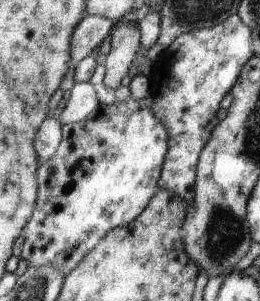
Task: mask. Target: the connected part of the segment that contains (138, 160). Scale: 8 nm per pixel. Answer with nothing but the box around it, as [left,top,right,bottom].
[19,94,169,275]

